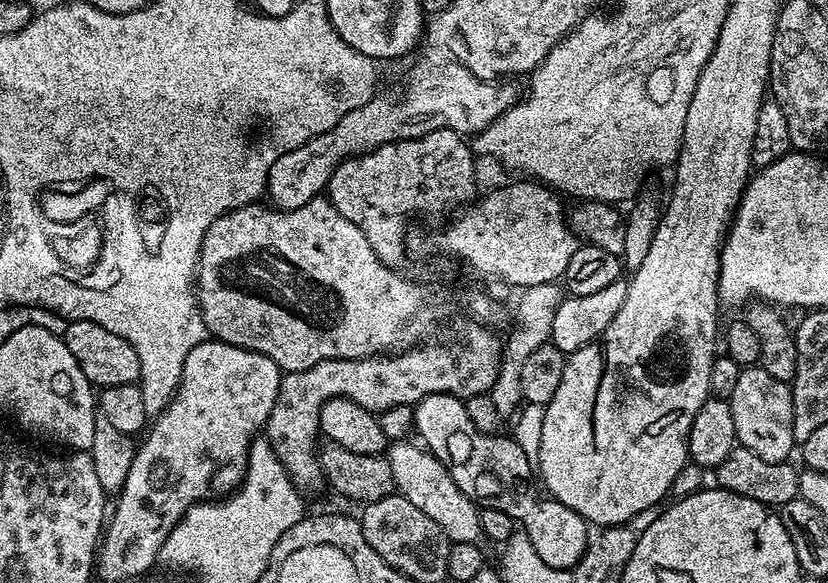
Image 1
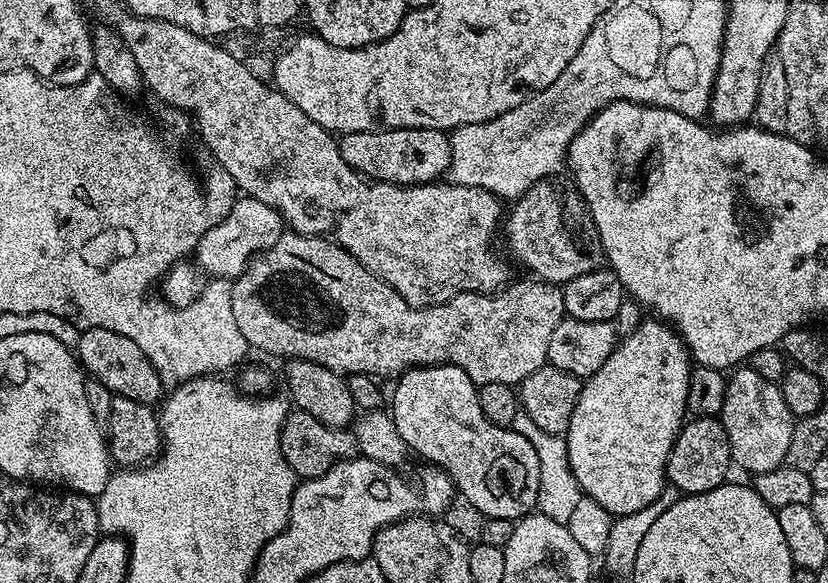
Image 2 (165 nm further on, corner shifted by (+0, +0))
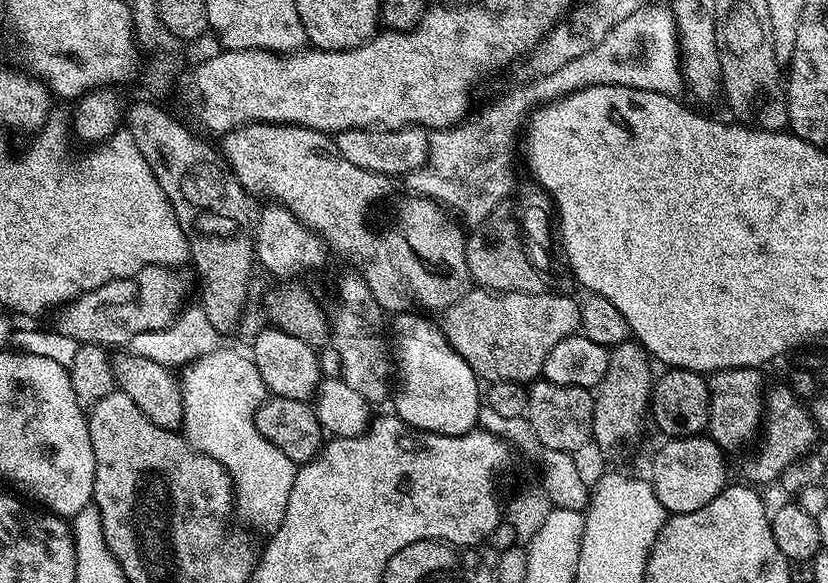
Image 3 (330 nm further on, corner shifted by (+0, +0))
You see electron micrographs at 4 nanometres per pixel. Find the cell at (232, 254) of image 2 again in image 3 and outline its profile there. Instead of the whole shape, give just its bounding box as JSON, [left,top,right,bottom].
[55,264,188,348]

